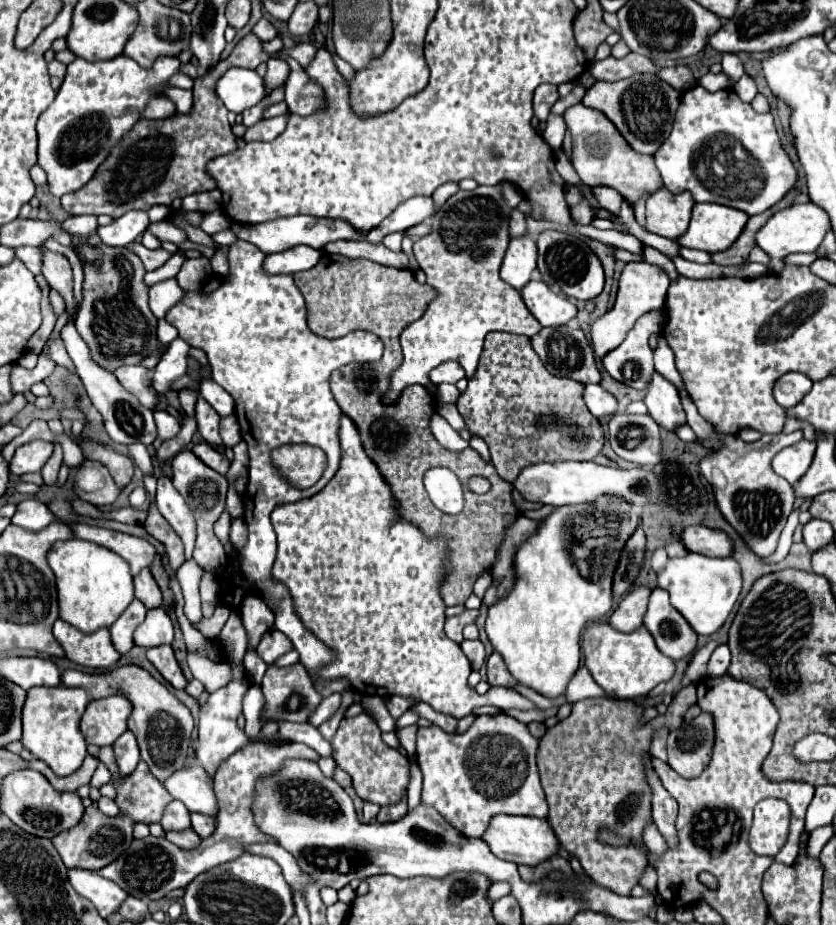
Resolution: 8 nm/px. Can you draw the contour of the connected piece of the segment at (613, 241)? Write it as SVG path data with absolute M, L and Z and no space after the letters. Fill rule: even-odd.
M573 222L576 234L583 235L607 245L627 250L633 254L643 254L642 243L633 235L617 230L600 230L590 225L579 225Z

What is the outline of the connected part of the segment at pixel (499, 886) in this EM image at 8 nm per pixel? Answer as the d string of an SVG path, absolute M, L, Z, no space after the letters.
M503 881L493 883L493 885L491 885L491 889L489 889L489 897L491 897L493 901L497 901L497 899L501 899L501 897L509 895L509 893L511 893L511 885L509 885L509 883L503 883Z

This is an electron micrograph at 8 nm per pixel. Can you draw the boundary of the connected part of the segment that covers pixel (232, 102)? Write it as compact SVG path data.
M229 67L215 85L217 97L233 113L243 113L245 109L257 105L263 99L265 87L263 79L253 69Z

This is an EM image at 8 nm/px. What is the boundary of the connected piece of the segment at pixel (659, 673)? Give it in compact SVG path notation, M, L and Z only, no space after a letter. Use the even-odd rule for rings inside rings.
M607 621L589 623L583 631L583 655L585 667L593 675L595 683L615 699L639 699L645 697L653 687L665 683L675 673L675 663L657 651L653 637L641 625L637 631L621 633L615 631Z

